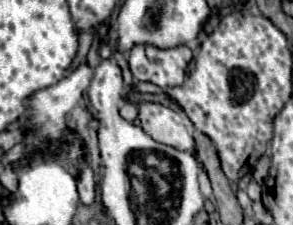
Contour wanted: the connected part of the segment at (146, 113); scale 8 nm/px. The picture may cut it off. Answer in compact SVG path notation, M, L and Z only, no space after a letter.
M155 102L139 104L139 122L141 128L157 142L193 152L193 136L187 120L173 108L159 106Z

